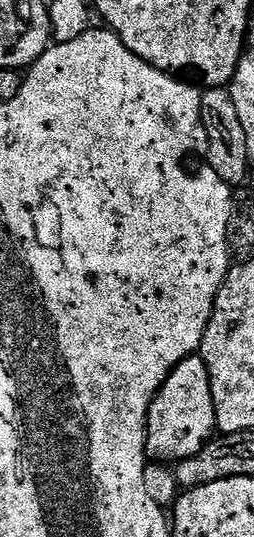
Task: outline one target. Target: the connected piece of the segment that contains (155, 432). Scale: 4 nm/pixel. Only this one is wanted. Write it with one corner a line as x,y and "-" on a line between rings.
186,357
165,379
147,416
147,456
155,463
178,463
197,455
216,436
215,404
203,358

